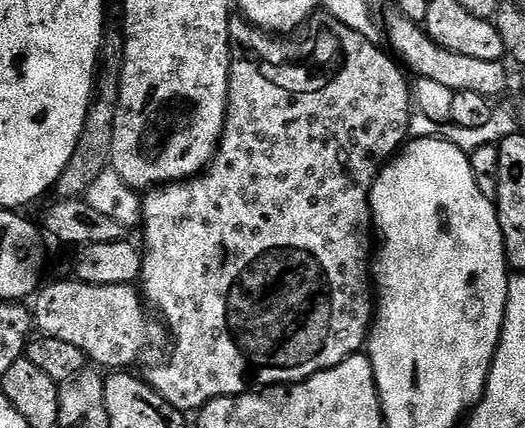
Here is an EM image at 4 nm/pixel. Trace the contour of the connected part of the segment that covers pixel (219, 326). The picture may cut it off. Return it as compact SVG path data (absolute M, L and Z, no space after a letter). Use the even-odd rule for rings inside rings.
M241 16L235 17L230 23L232 57L226 123L213 162L198 177L159 186L142 198L140 233L146 241L146 250L144 246L141 251L140 290L145 301L155 311L158 309L162 313L161 321L168 334L174 337L174 351L171 352L170 359L152 367L144 374L144 380L177 410L198 412L217 398L244 394L255 388L289 386L303 382L316 372L324 372L348 360L367 345L376 309L376 298L372 293L370 193L383 166L401 151L410 134L412 86L409 81L406 83L407 75L403 67L385 49L380 50L379 45L343 23L335 20L328 22L326 30L318 30L309 38L302 33L297 36L279 36L261 30ZM341 46L342 58L306 58L310 50L314 54L334 54Z

